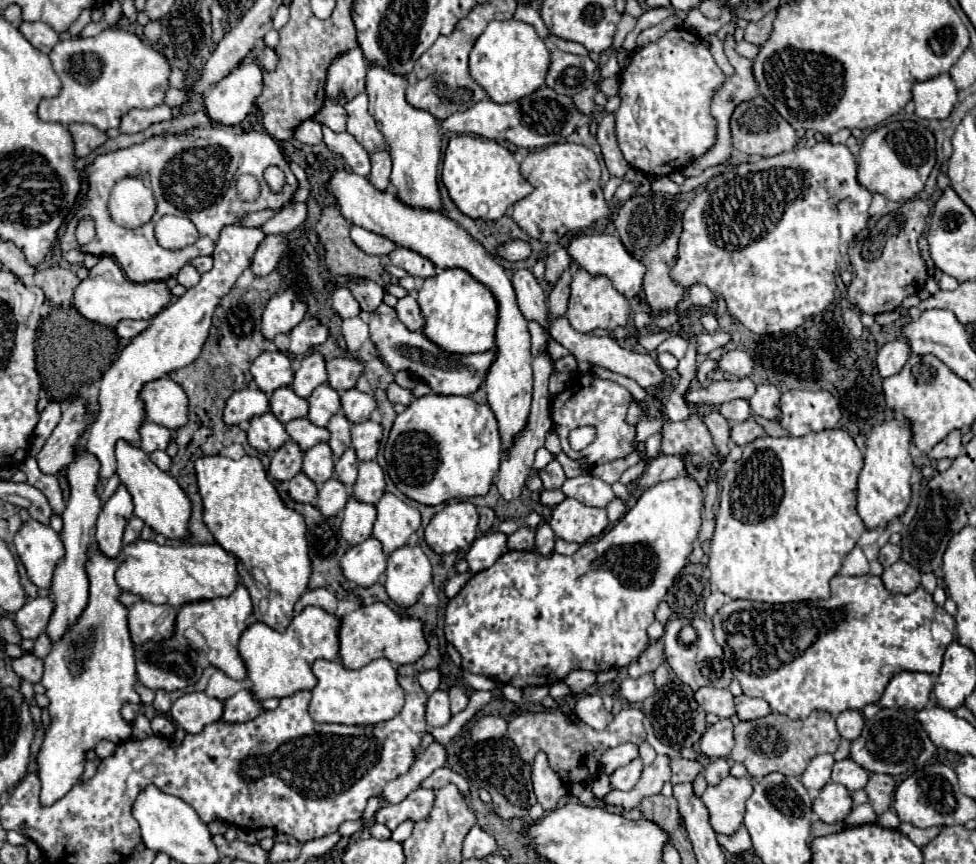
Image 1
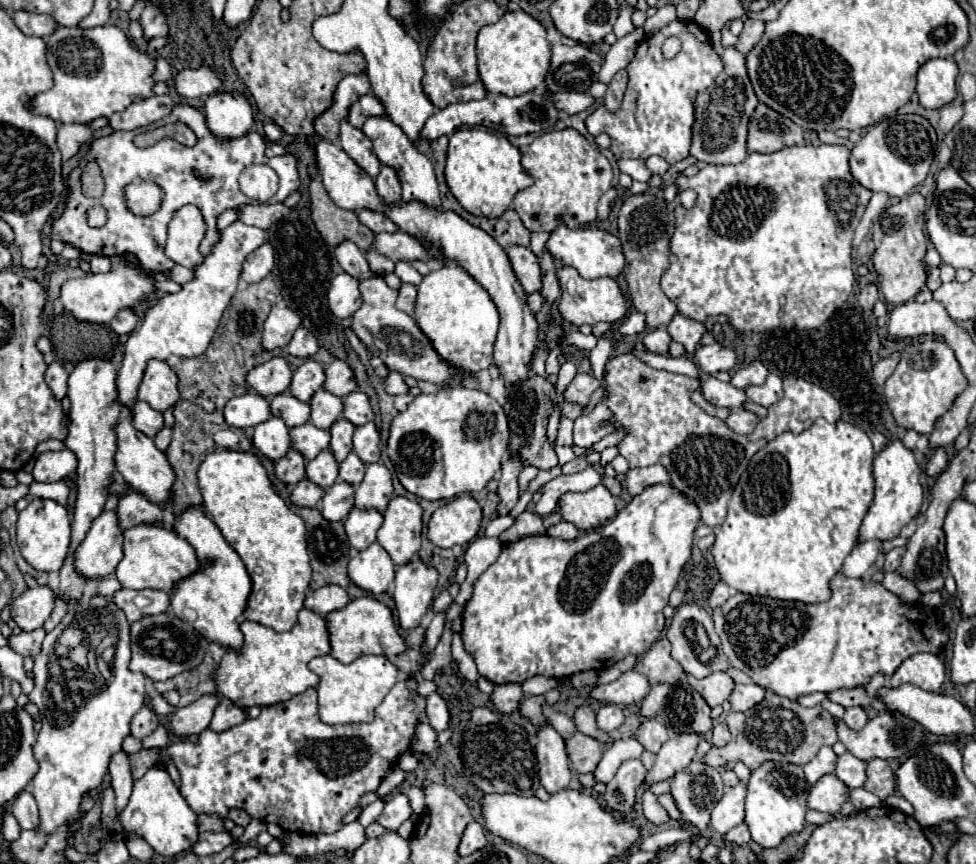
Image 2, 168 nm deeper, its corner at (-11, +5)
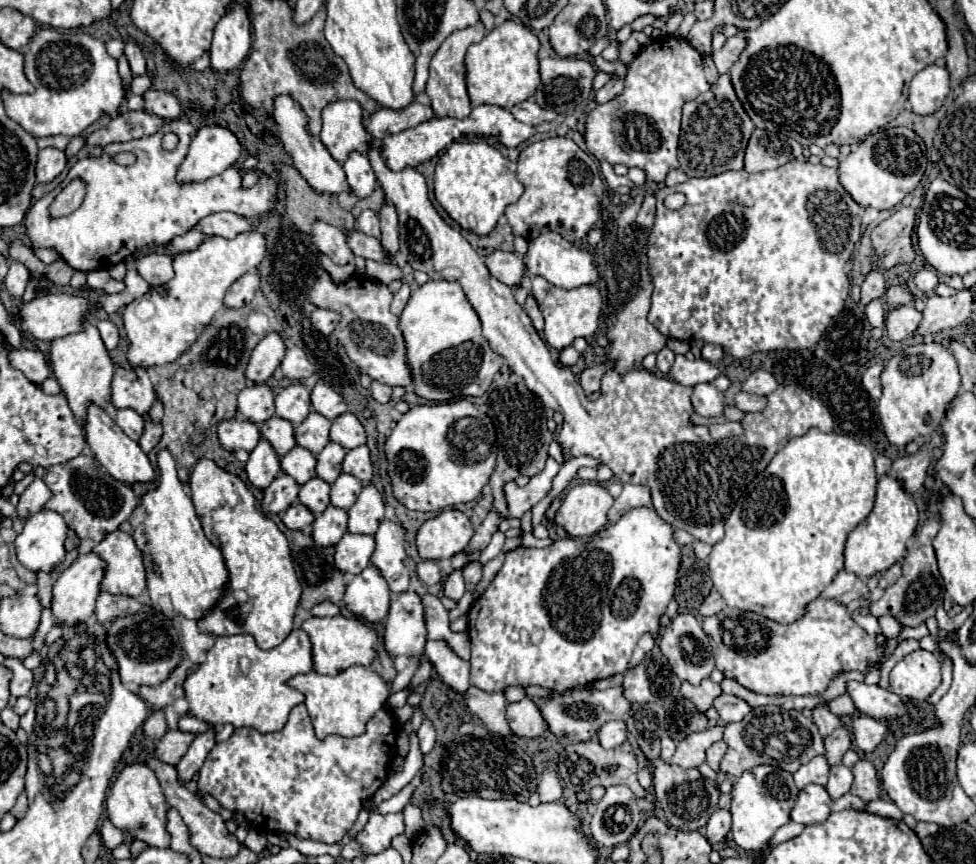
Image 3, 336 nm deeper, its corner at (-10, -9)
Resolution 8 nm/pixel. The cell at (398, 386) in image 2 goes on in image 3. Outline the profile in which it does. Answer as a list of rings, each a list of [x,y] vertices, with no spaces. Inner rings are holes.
[[[371,382],[371,396],[377,400],[377,402],[389,402],[391,398],[391,388],[381,384],[381,382]]]

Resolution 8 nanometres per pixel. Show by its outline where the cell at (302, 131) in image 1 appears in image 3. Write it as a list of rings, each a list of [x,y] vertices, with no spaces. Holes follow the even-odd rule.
[[[339,100],[323,110],[323,130],[319,138],[339,164],[343,164],[351,152],[367,154],[373,144],[373,138],[363,126],[363,110],[355,100]]]

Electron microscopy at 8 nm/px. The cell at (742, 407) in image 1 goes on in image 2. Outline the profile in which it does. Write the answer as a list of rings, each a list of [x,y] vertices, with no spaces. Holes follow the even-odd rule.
[[[710,376],[708,380],[702,380],[702,394],[708,402],[712,402],[714,406],[724,406],[724,408],[742,408],[746,398],[744,390],[734,388],[730,382],[722,382],[714,376]]]

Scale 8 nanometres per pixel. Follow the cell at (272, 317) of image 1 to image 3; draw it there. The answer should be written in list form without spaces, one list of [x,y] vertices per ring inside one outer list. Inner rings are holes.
[[[277,332],[267,334],[253,350],[249,366],[245,370],[245,376],[255,382],[261,384],[267,378],[271,378],[271,374],[275,372],[275,368],[281,364],[285,354],[285,344],[283,338]]]

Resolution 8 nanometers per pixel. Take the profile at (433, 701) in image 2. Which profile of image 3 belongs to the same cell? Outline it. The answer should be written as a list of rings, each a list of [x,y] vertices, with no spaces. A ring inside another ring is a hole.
[[[427,718],[423,720],[423,724],[417,730],[417,736],[419,736],[419,748],[421,748],[421,752],[423,754],[431,752],[433,744],[435,744],[435,728],[433,728],[431,720],[427,720]]]

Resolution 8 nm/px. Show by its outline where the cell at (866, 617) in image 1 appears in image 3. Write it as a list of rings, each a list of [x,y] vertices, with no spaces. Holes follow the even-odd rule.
[[[823,598],[813,600],[807,606],[805,614],[793,624],[779,624],[753,612],[743,612],[737,608],[723,608],[719,614],[703,618],[703,630],[711,642],[715,668],[719,668],[725,674],[725,678],[733,678],[745,688],[757,694],[769,694],[769,696],[771,694],[817,696],[827,688],[835,672],[859,670],[867,674],[873,668],[873,664],[883,656],[883,648],[879,648],[875,640],[853,622],[849,610],[837,600],[823,600]]]

